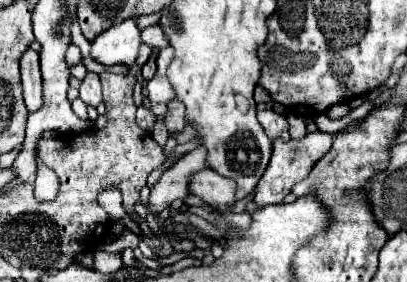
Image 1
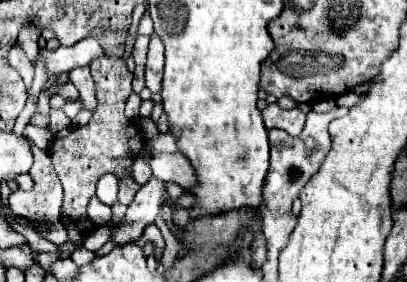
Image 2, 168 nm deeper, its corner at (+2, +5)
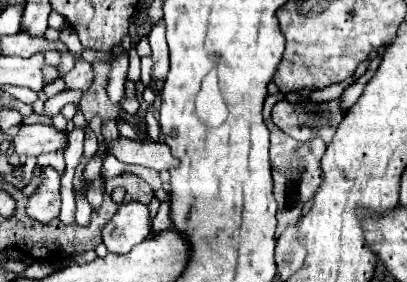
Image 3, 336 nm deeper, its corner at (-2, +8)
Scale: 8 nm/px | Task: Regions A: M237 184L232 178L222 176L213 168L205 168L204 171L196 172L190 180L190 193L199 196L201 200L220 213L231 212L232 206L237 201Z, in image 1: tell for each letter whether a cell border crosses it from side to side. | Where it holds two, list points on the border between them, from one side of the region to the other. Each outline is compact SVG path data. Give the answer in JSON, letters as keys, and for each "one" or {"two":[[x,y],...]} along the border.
{"A":"one"}

